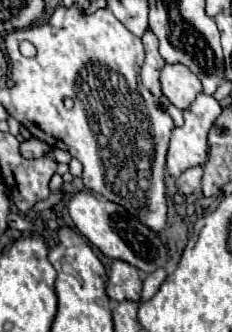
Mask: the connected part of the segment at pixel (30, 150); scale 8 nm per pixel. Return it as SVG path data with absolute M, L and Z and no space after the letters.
M30 138L30 140L26 140L26 142L20 144L20 154L24 158L42 158L50 150L52 148L48 144L44 144L42 140L36 140L36 138Z

